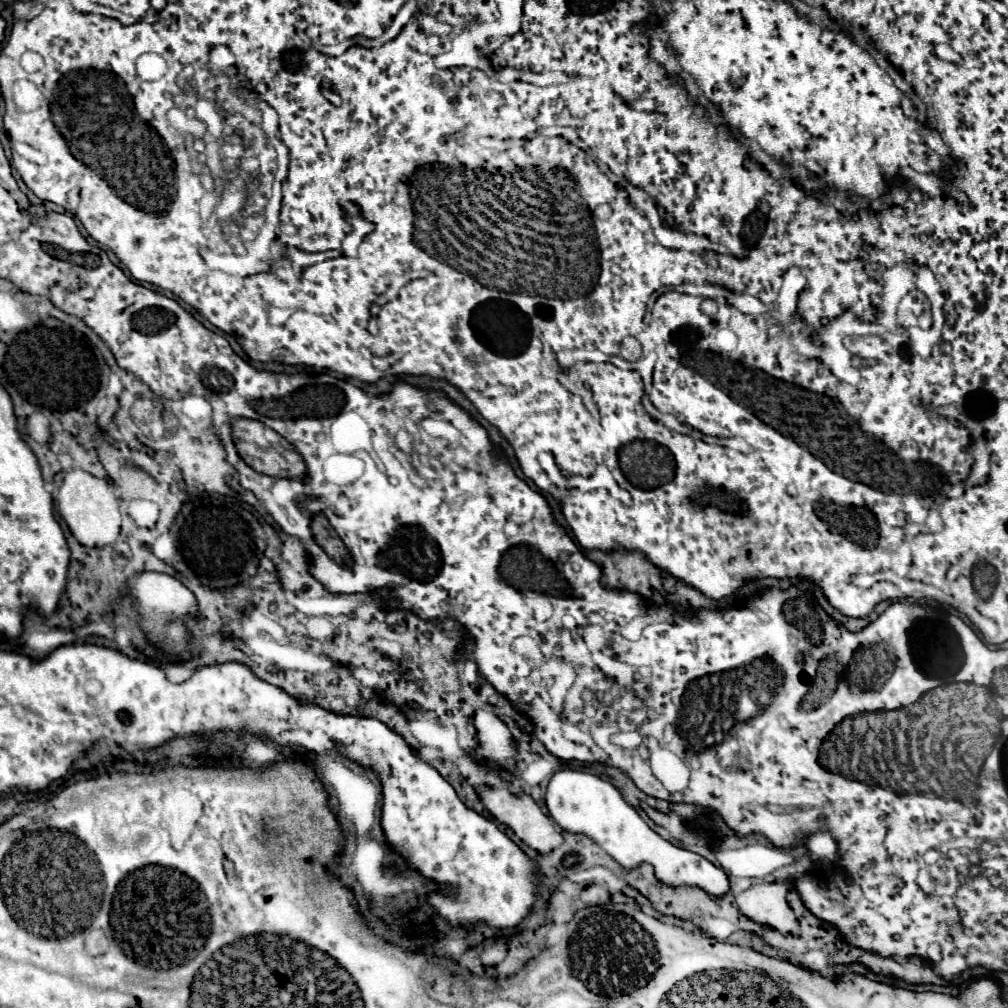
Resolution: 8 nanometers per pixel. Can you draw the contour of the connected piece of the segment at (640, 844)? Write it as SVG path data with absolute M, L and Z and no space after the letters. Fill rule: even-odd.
M574 769L556 771L546 789L546 805L562 829L592 837L616 863L628 871L636 869L640 863L650 863L654 867L656 879L668 887L698 887L714 897L722 897L730 891L730 881L724 869L662 839L644 823L636 809L622 799L620 791L612 783L602 781L592 773Z

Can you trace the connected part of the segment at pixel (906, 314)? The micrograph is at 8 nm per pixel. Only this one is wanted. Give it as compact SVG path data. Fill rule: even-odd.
M910 295L904 297L898 305L896 321L902 327L922 327L930 329L932 327L932 317L930 317L930 305L928 301L910 301Z

